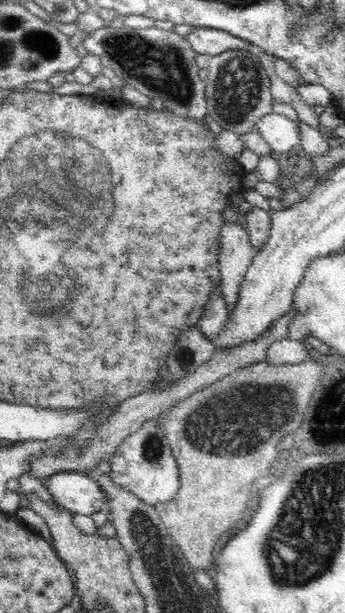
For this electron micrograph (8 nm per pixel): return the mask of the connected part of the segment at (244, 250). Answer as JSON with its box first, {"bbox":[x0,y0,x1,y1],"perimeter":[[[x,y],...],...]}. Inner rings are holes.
{"bbox":[218,221,257,317],"perimeter":[[[226,221],[220,230],[220,246],[222,246],[218,253],[220,283],[229,317],[237,301],[241,280],[257,250],[250,243],[248,231],[244,226],[229,221]]]}

